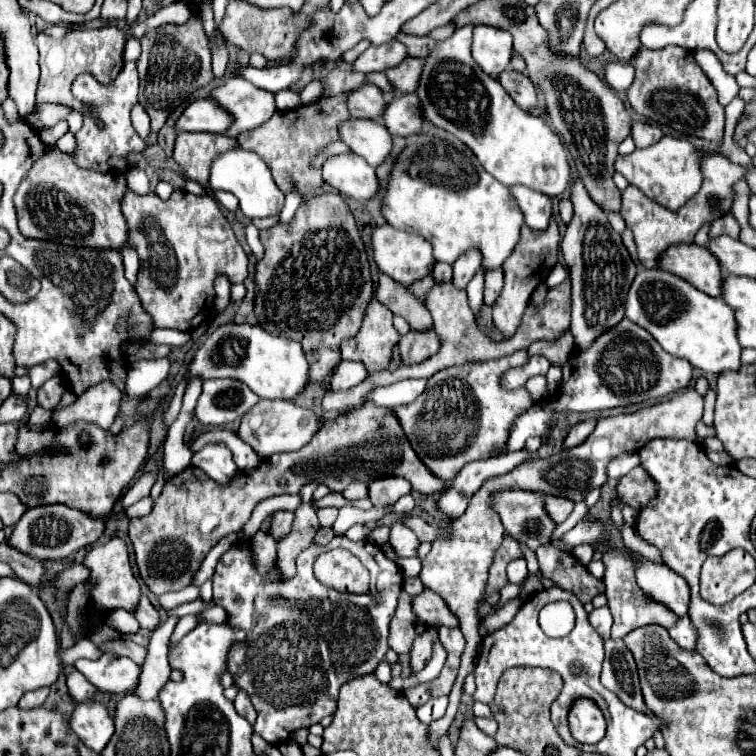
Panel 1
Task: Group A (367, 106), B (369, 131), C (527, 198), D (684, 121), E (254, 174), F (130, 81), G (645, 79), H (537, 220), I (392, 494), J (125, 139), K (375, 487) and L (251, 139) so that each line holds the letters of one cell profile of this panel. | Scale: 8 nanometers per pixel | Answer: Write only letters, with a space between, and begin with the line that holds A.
A
B
C H
D G
E
F J
I K
L

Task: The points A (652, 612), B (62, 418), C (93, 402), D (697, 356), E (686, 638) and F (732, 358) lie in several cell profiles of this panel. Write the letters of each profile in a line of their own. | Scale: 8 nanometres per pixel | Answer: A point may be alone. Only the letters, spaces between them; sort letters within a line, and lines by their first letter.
A
B C
D F
E

